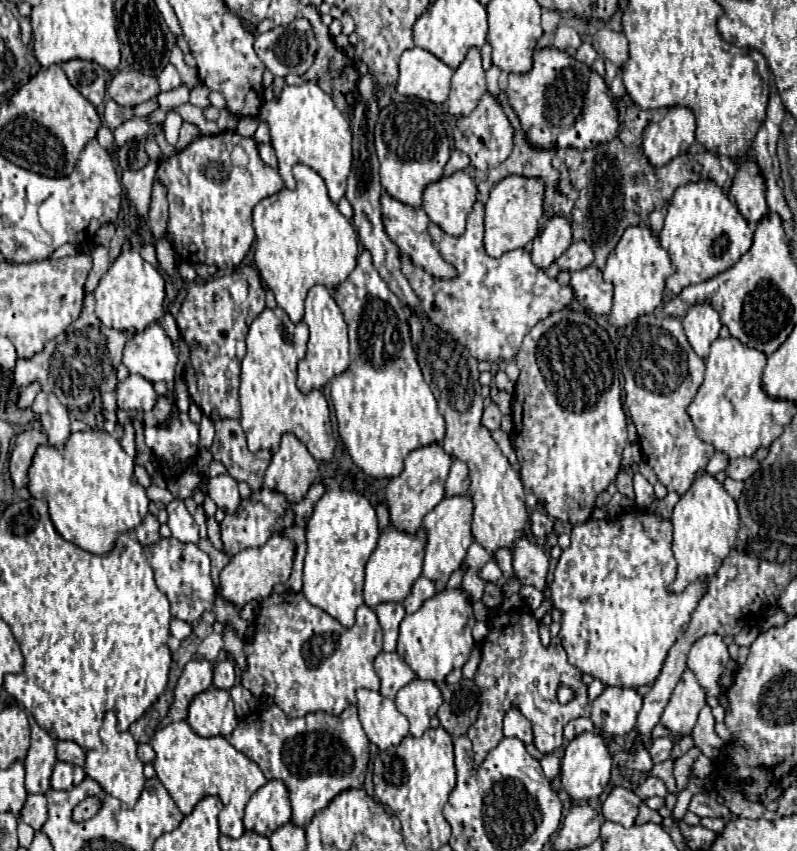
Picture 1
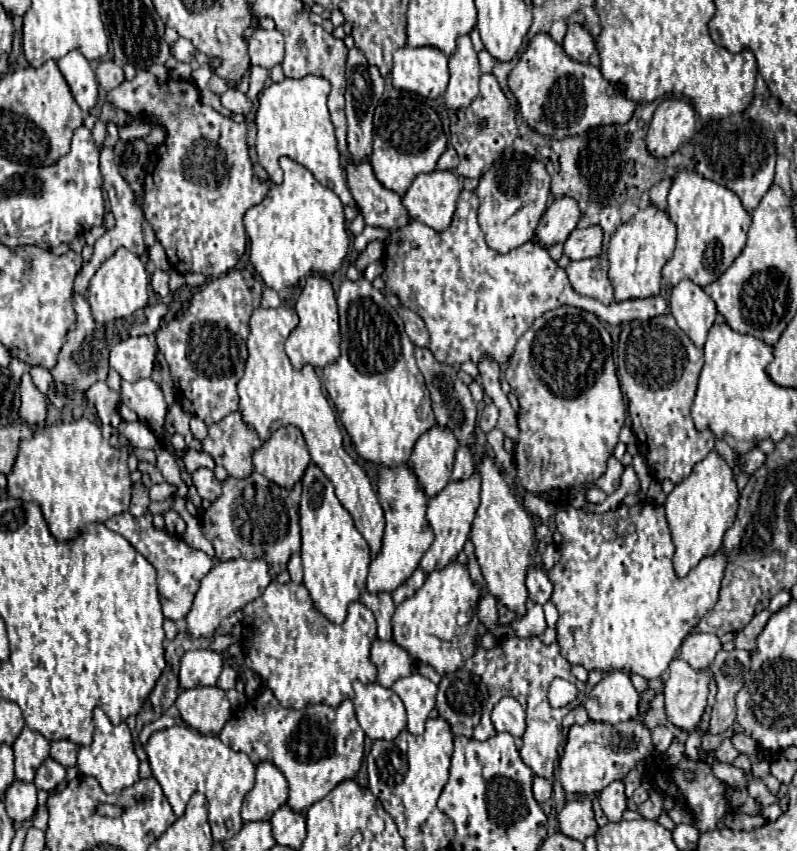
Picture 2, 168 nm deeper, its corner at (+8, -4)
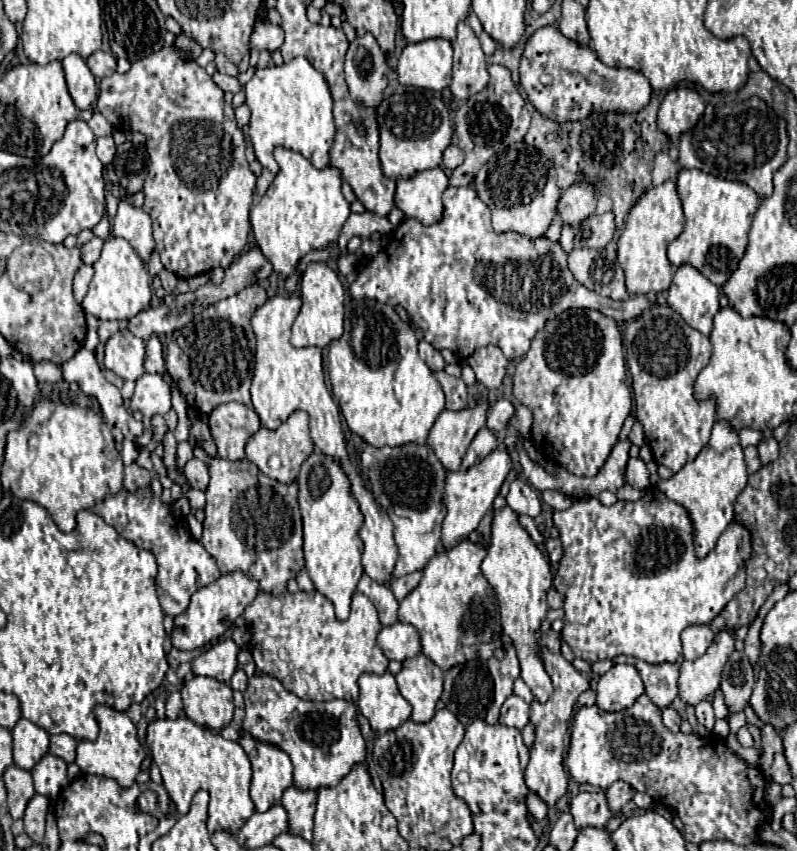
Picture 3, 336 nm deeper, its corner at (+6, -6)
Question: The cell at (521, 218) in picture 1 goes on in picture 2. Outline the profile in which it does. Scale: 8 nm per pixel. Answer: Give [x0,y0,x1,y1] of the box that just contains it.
[476,154,550,254]

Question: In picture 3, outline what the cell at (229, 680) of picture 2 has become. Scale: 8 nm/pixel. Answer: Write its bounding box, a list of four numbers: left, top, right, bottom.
[230,668,248,692]

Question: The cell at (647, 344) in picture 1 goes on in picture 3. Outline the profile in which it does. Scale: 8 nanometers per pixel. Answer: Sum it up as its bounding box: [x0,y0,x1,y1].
[624,304,716,472]

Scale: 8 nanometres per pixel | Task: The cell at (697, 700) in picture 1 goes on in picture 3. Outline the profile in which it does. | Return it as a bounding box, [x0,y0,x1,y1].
[680,628,734,706]

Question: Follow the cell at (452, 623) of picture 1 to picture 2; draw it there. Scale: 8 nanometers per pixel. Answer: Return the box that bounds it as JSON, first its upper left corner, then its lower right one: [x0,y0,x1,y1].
[392,562,480,674]

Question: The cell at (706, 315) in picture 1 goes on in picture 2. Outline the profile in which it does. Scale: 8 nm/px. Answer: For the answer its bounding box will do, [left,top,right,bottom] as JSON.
[670,280,718,348]

